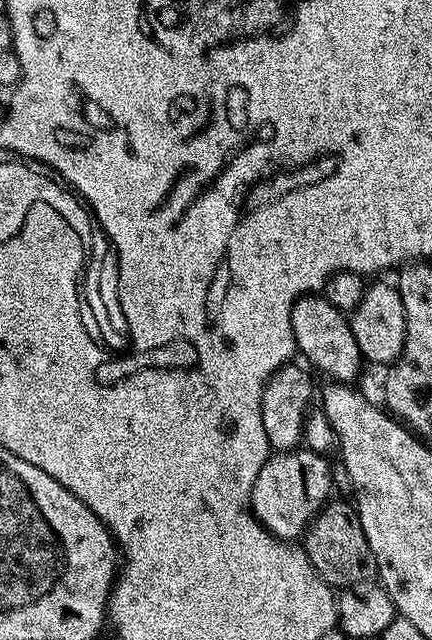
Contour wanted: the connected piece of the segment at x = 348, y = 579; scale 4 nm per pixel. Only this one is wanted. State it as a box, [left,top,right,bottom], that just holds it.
[302,499,376,589]

